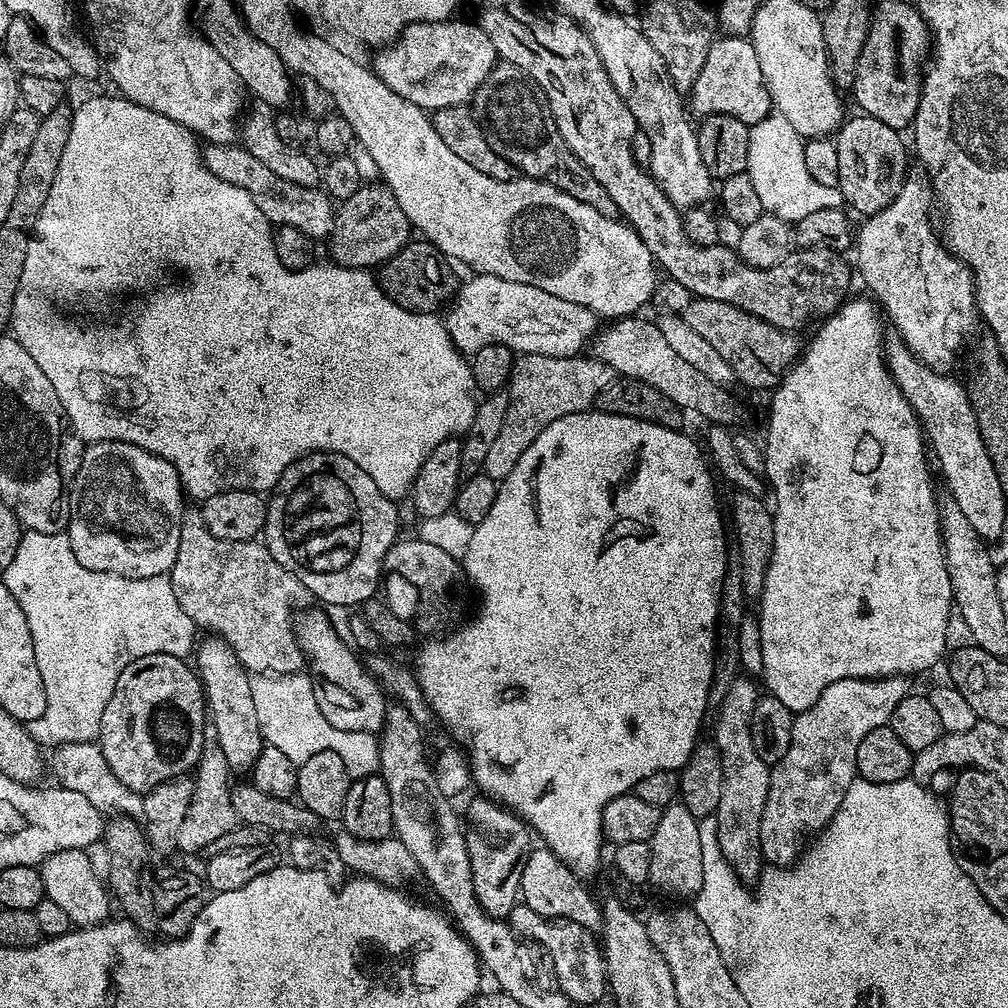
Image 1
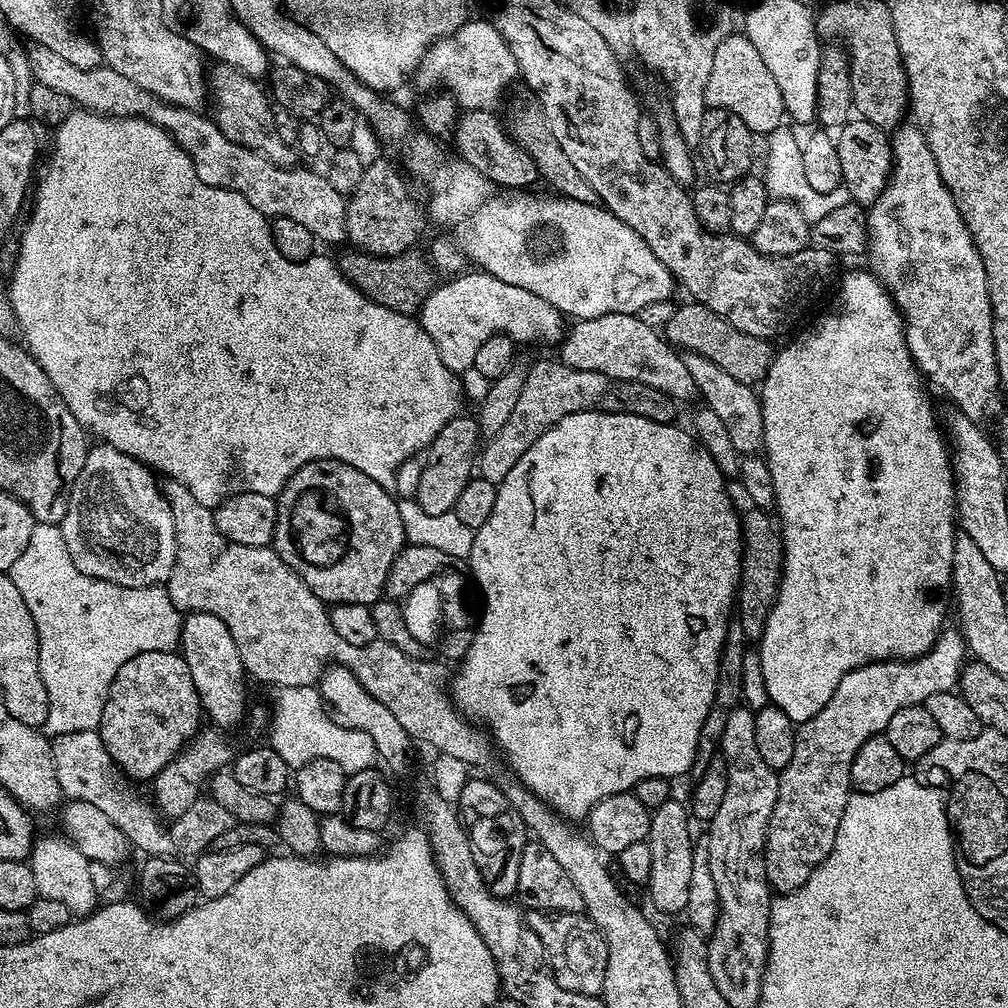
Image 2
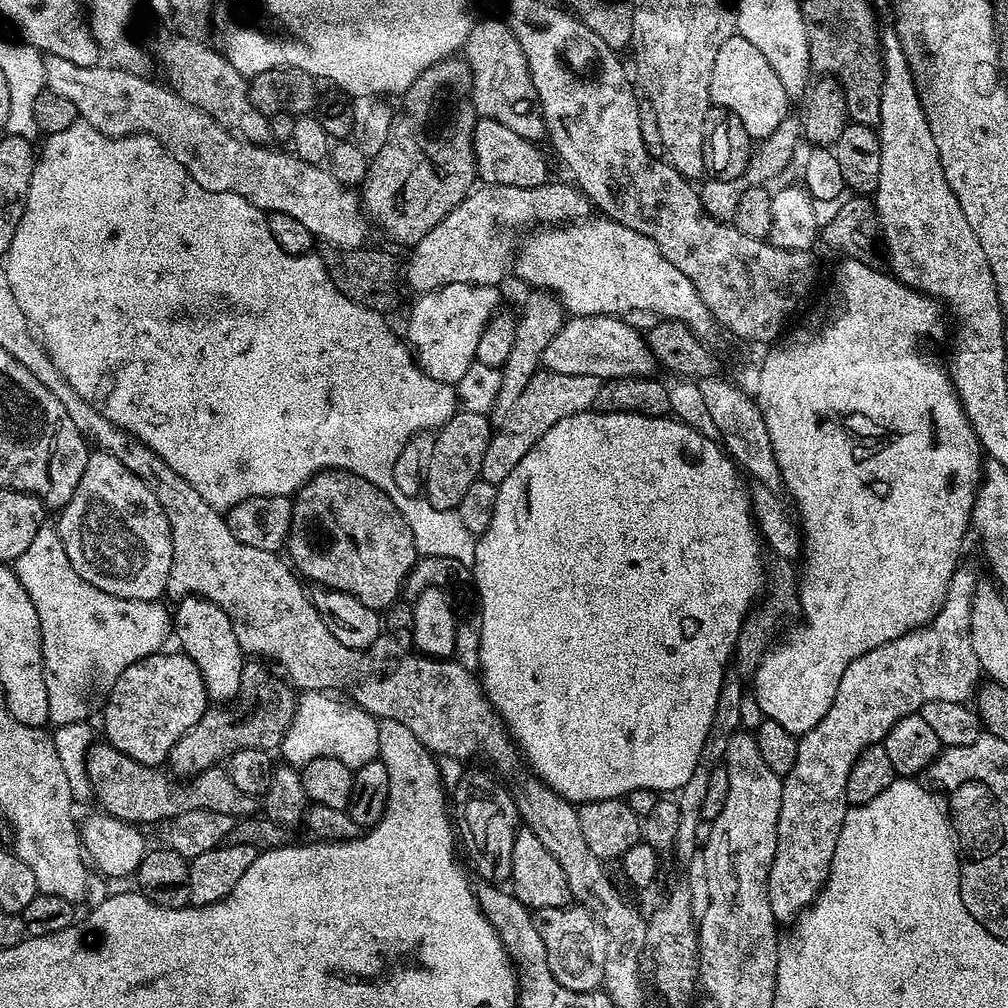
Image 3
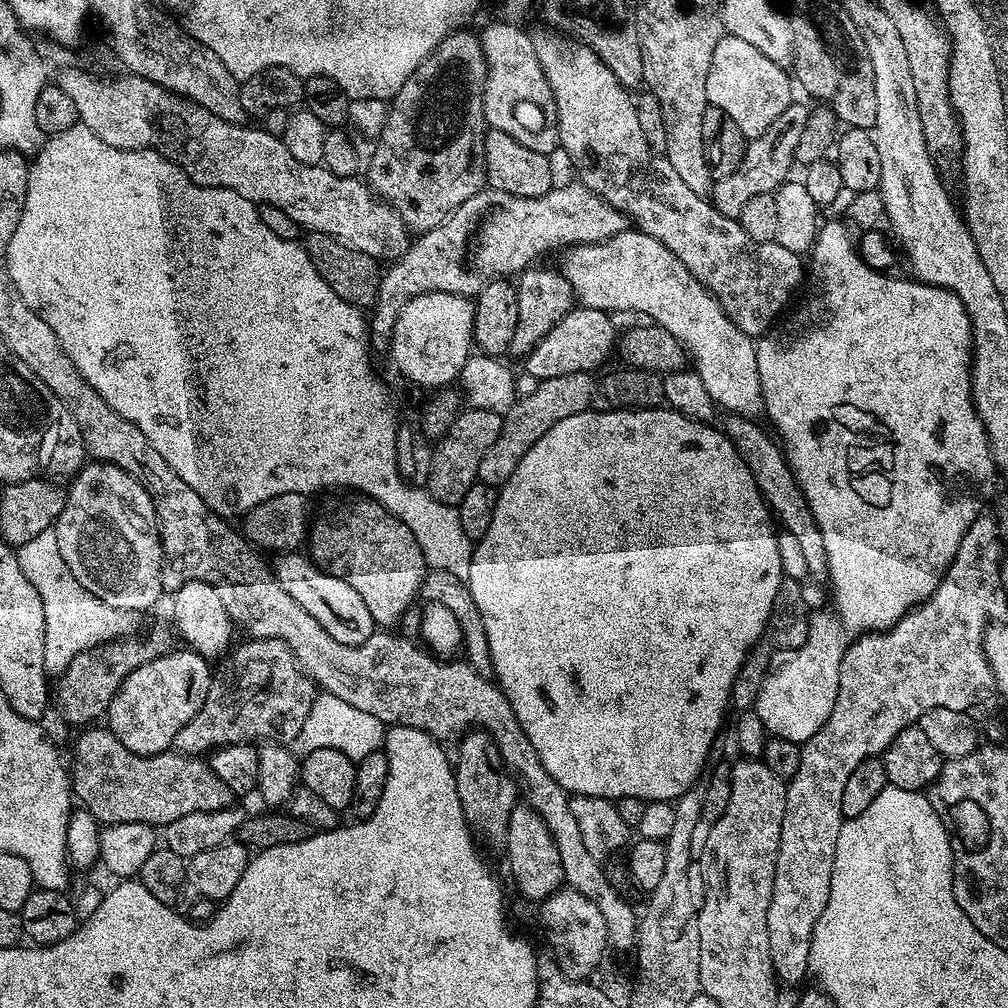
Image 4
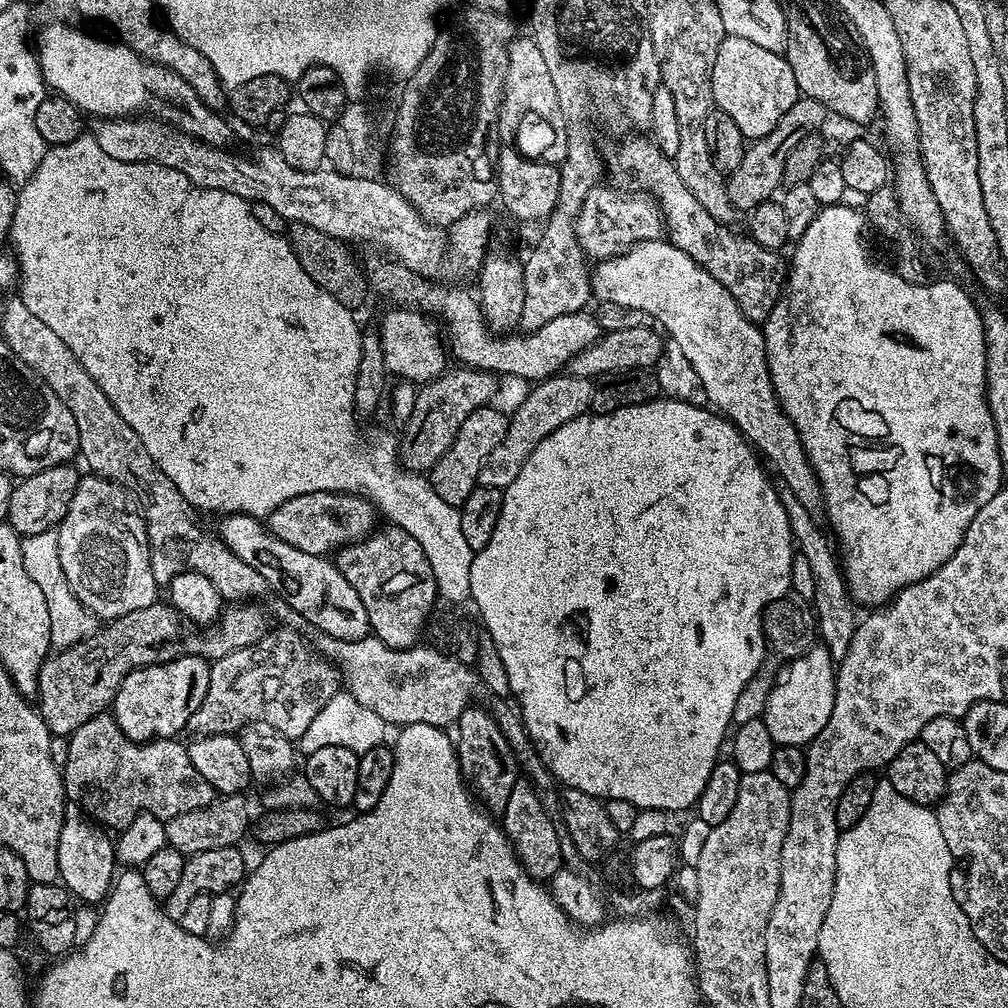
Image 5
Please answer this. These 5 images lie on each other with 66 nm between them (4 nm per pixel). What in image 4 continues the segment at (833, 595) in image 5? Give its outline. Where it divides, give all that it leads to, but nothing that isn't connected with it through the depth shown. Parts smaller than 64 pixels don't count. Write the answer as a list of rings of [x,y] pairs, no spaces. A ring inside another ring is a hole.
[[[729,415],[727,419],[728,421],[722,424],[722,431],[728,435],[730,442],[734,442],[738,454],[742,454],[742,462],[746,462],[746,466],[750,466],[750,474],[754,474],[754,482],[761,494],[764,495],[764,500],[768,503],[779,527],[783,531],[794,534],[795,540],[800,544],[806,557],[809,577],[813,581],[815,579],[822,580],[822,582],[827,581],[828,563],[826,562],[826,545],[822,543],[822,530],[818,530],[818,522],[798,486],[796,476],[790,470],[783,447],[771,435],[768,437],[756,425],[755,419],[733,415]]]

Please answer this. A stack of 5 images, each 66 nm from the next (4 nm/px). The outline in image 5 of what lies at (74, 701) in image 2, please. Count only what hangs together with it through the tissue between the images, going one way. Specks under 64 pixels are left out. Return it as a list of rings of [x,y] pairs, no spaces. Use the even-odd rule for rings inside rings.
[[[58,531],[30,534],[20,541],[22,546],[22,562],[26,566],[26,574],[38,582],[42,594],[46,594],[46,607],[50,613],[50,642],[53,649],[68,648],[91,636],[98,627],[97,617],[85,608],[82,601],[74,594],[74,590],[66,582],[66,574],[62,570],[62,562],[58,558]]]

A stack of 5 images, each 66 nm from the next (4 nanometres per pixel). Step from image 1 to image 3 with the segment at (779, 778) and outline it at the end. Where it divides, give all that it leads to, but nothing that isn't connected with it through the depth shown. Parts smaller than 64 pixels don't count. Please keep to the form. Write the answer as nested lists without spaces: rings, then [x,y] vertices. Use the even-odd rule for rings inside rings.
[[[967,566],[957,568],[948,587],[944,607],[932,621],[907,632],[905,636],[899,636],[894,642],[886,642],[886,646],[878,646],[862,654],[862,658],[854,658],[854,662],[846,666],[842,682],[838,682],[838,694],[834,694],[834,702],[830,710],[826,710],[826,718],[822,718],[822,722],[818,722],[814,730],[799,737],[798,758],[794,758],[790,774],[782,777],[784,785],[782,810],[778,814],[778,842],[768,879],[768,897],[777,921],[795,921],[808,905],[816,901],[824,883],[828,881],[828,871],[832,865],[834,850],[838,846],[838,834],[844,825],[844,813],[849,807],[846,778],[858,754],[862,754],[862,750],[869,744],[881,743],[894,722],[898,722],[903,716],[919,713],[920,708],[926,706],[926,702],[941,700],[962,704],[971,701],[979,689],[982,673],[978,654],[974,654],[974,646],[970,642],[970,610],[977,583],[978,577]]]

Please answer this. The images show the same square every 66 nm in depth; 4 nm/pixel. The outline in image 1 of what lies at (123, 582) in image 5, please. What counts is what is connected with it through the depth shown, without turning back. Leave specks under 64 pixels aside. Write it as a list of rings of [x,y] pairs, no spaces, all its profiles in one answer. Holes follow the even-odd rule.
[[[103,440],[97,444],[88,444],[83,449],[78,474],[72,480],[72,489],[68,497],[72,499],[72,523],[67,534],[70,538],[70,546],[74,550],[74,558],[78,558],[78,562],[82,562],[82,566],[86,566],[86,570],[109,572],[126,578],[154,578],[171,573],[174,558],[178,558],[180,527],[186,515],[186,507],[184,508],[186,493],[184,487],[180,485],[178,470],[173,464],[166,462],[166,458],[162,458],[158,454],[150,454],[146,450],[142,450],[142,446],[134,446],[130,442],[122,442],[121,440]]]

